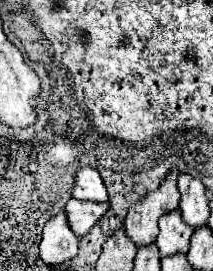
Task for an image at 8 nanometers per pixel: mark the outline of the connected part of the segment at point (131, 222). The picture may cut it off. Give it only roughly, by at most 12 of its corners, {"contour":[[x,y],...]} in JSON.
{"contour":[[177,168],[129,208],[123,228],[135,246],[151,246],[159,218],[179,208]]}

